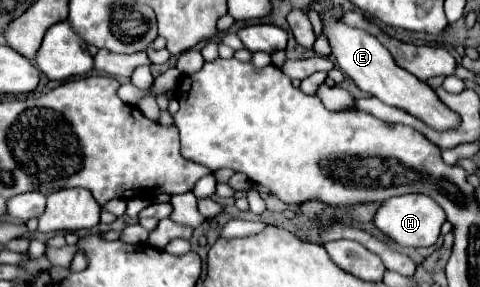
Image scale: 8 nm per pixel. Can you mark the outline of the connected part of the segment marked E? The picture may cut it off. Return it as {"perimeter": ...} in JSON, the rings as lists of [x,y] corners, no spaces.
{"perimeter":[[[322,16],[322,26],[324,26],[324,36],[328,38],[328,44],[332,48],[332,56],[336,58],[342,72],[348,78],[352,78],[360,90],[364,90],[370,96],[380,98],[388,106],[406,110],[408,114],[424,120],[424,124],[428,124],[440,132],[454,128],[460,122],[460,118],[456,118],[454,112],[440,102],[436,92],[426,82],[418,80],[408,70],[404,70],[396,64],[392,54],[372,34],[346,26],[340,18],[332,18],[332,16]]]}

